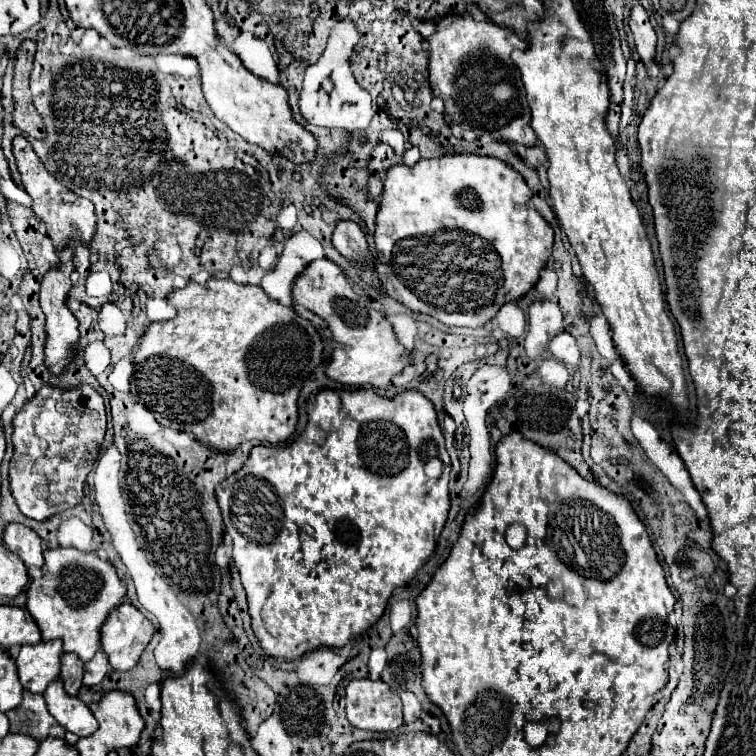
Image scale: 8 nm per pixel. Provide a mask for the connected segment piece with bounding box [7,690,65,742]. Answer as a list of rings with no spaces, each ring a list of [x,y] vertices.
[[[29,690],[23,692],[23,702],[7,712],[7,718],[11,722],[11,732],[13,734],[29,734],[35,740],[45,740],[49,736],[53,738],[63,738],[65,728],[49,716],[49,710],[45,708],[45,698],[43,694],[33,694]]]

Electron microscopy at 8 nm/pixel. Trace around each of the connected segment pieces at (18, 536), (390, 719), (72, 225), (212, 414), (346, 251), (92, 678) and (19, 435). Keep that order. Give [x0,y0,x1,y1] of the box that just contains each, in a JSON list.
[[3,524,43,566],[345,680,403,732],[13,136,97,250],[131,276,323,452],[333,222,369,260],[83,650,111,686],[9,384,107,520]]

